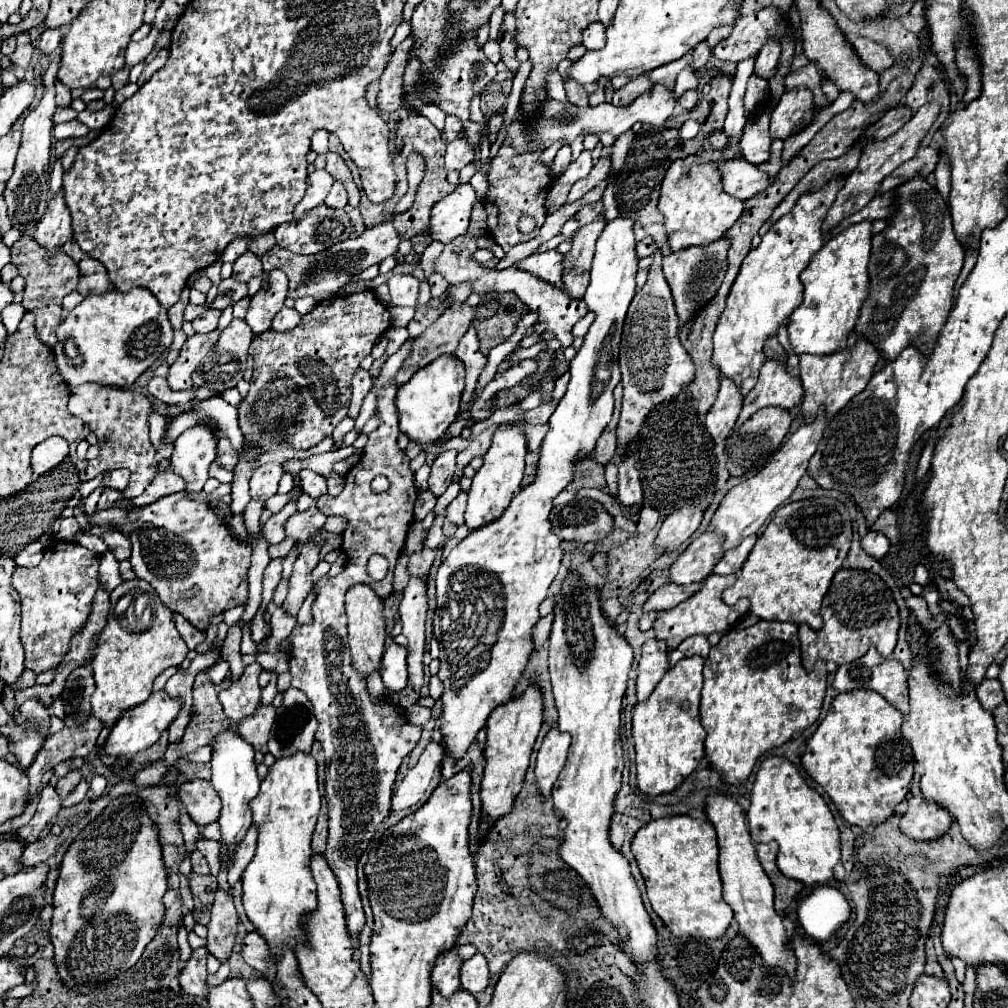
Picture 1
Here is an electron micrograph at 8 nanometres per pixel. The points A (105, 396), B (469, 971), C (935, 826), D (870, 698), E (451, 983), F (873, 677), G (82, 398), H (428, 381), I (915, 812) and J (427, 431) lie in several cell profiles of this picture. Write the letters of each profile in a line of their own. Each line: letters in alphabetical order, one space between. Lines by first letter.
A G
B
C I
D
E
F
H J

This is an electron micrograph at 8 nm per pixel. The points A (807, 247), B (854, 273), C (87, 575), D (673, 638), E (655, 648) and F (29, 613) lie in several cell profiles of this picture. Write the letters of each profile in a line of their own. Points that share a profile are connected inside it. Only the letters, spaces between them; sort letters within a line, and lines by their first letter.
A
B
C F
D
E

